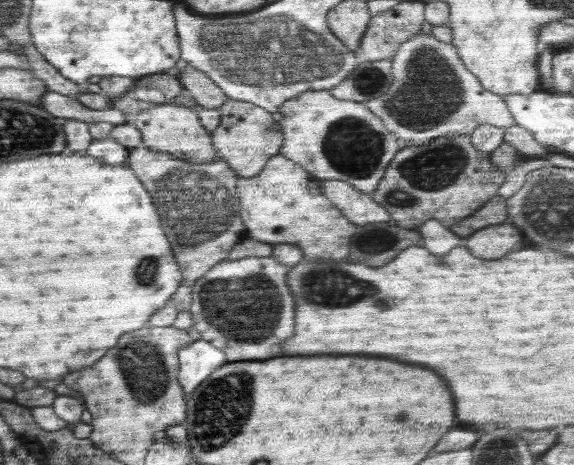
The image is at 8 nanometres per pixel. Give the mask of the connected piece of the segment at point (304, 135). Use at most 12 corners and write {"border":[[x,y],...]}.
{"border":[[302,92],[281,155],[367,194],[405,146],[364,103]]}

